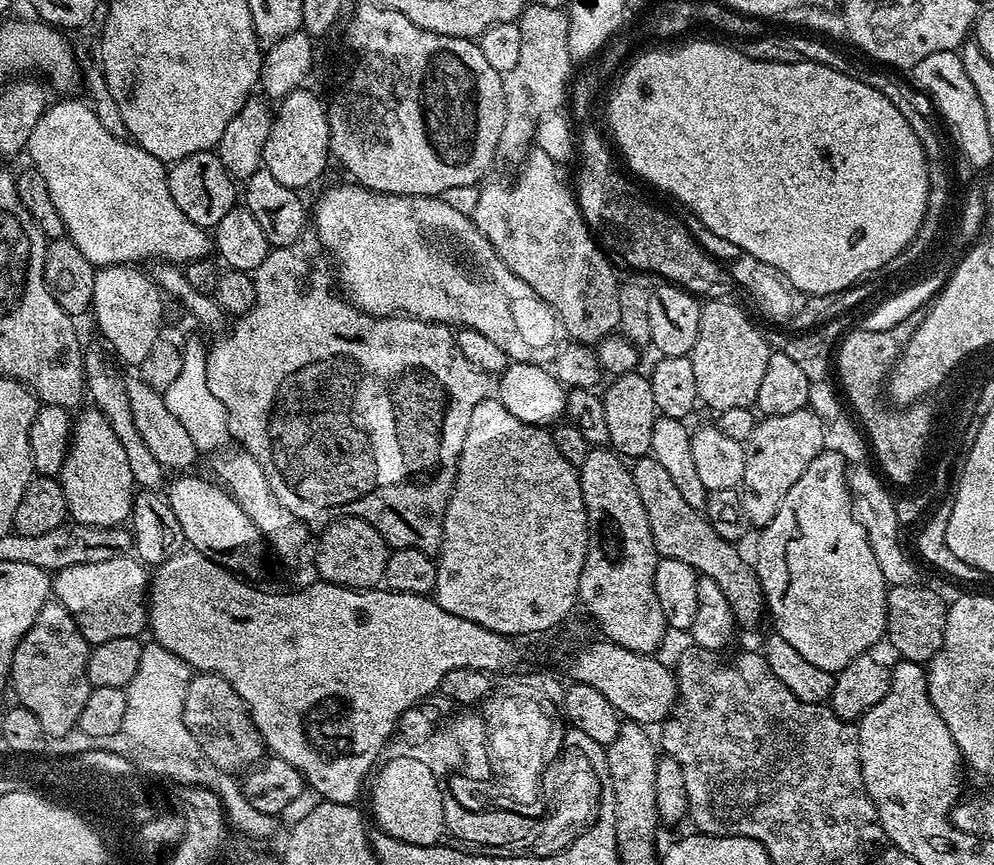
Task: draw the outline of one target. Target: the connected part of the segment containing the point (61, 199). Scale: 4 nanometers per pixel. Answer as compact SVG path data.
M60 98L60 101L49 103L41 118L38 120L37 126L34 127L33 133L30 134L29 142L26 149L26 156L29 156L31 167L38 170L38 174L42 174L42 179L46 181L46 187L50 189L50 198L54 201L54 206L58 210L58 214L62 214L62 222L64 223L64 231L67 239L74 242L74 246L78 246L78 250L82 250L82 254L86 254L86 258L90 258L90 262L97 266L107 266L109 264L130 264L139 265L139 260L148 260L147 262L167 262L169 264L179 264L181 266L193 263L195 260L203 260L213 251L214 240L205 229L198 227L194 222L190 222L190 218L186 218L186 214L182 214L182 210L178 210L178 205L174 202L174 197L170 194L170 186L168 185L168 168L165 161L154 158L154 154L150 154L146 150L142 150L140 145L135 142L129 142L127 139L120 139L110 134L105 127L98 122L98 115L91 104L80 100L68 100L72 98Z

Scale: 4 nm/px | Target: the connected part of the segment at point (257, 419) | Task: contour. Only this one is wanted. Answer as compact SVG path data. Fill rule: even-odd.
M301 238L290 246L269 251L266 262L262 262L254 273L256 297L249 312L235 317L233 324L236 325L229 330L228 336L220 336L213 344L207 345L206 383L210 385L210 394L214 394L214 398L226 406L229 437L237 440L240 443L237 445L256 459L274 498L278 498L278 502L290 510L294 519L306 526L323 526L337 516L357 516L370 522L370 526L382 534L389 549L413 548L429 554L439 553L444 537L444 515L452 496L452 483L456 480L462 442L466 442L466 429L470 427L470 414L474 414L474 406L489 395L488 380L484 372L466 360L456 341L456 332L449 325L435 324L413 316L397 314L375 317L361 312L343 295L335 296L331 292L334 276L329 268L329 257L315 238Z

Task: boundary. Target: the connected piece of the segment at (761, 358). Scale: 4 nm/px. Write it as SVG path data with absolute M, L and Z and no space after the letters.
M712 300L705 303L700 310L698 322L698 338L691 350L694 378L698 381L699 403L713 408L716 414L735 408L752 408L758 398L758 389L766 371L766 362L770 345L764 341L764 336L752 325L752 320L736 304L728 300Z

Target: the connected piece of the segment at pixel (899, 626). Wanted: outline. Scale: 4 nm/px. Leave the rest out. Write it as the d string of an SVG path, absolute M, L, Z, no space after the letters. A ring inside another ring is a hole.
M920 582L893 584L888 590L887 643L892 643L899 659L927 665L942 646L947 617L948 604L934 589L923 588Z

